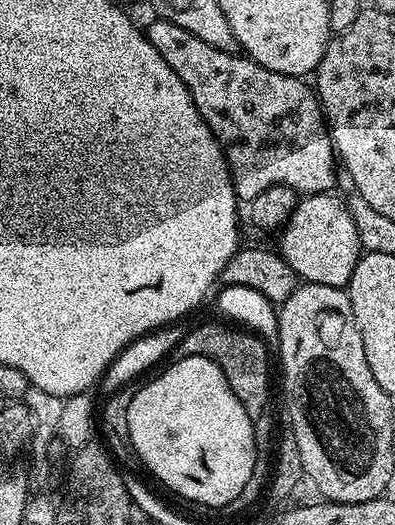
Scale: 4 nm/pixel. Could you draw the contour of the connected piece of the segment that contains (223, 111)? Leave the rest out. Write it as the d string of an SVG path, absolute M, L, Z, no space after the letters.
M159 18L153 21L146 28L148 40L154 50L166 58L166 66L170 66L170 70L182 78L198 114L226 149L228 171L232 173L232 186L236 190L237 201L250 202L258 198L262 190L275 184L290 186L301 197L328 194L335 189L332 187L336 184L338 157L332 147L332 135L328 132L320 97L307 79L271 72L249 60L247 55L206 46L202 38L194 38L194 34L182 30L182 26L174 26L174 22Z

